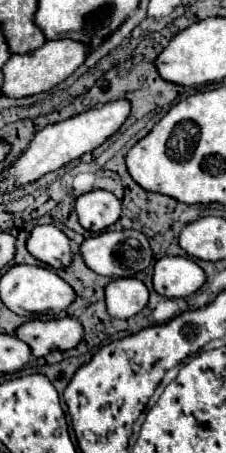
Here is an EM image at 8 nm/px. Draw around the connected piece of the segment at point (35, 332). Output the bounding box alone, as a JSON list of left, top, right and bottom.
[16,317,84,357]

